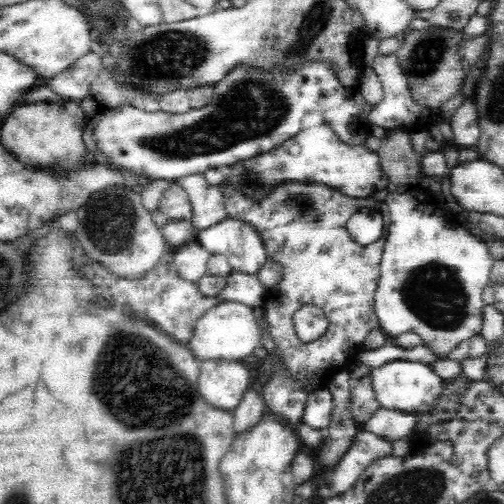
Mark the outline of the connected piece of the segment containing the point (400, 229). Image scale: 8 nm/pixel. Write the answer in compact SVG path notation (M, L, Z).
M391 187L384 203L388 205L390 226L386 228L388 236L380 260L381 278L374 294L379 328L389 338L396 338L403 332L414 332L420 335L424 345L445 358L455 346L481 334L482 307L485 305L482 292L486 286L492 285L489 276L495 259L484 241L464 229L453 213L444 208L426 187L409 187L405 193L398 193Z

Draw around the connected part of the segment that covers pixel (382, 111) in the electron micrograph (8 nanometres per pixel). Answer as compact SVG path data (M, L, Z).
M394 53L388 56L379 55L371 66L374 73L378 75L382 88L384 89L383 97L367 116L370 125L377 125L386 131L390 130L405 130L406 127L410 129L415 125L423 124L427 121L432 121L435 111L424 107L412 97L410 87L408 87L408 77L404 70L400 67L397 57Z

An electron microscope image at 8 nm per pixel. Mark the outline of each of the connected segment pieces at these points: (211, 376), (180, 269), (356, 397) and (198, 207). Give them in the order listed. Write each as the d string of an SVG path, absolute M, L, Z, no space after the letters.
M206 360L200 363L199 393L213 407L230 410L238 406L250 384L248 369L234 360Z
M192 241L181 245L174 254L177 274L184 280L196 283L207 275L207 262L210 255L198 242Z
M371 373L353 381L350 396L351 416L363 424L380 408L380 403L375 398Z
M204 173L190 174L176 180L189 196L195 232L206 230L226 218L225 202L218 184L209 184Z

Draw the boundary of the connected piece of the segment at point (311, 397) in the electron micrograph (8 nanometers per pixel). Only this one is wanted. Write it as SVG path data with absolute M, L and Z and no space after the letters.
M328 385L314 387L308 395L301 422L320 430L329 426L330 416L334 408L333 396Z

